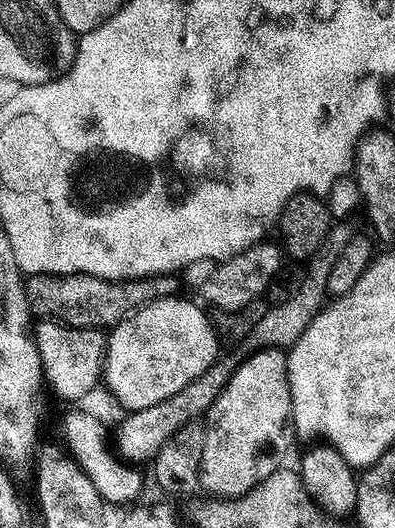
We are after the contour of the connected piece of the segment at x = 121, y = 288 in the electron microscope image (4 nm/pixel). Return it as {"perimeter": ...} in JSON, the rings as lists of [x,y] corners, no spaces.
{"perimeter":[[[70,272],[67,274],[34,274],[26,282],[26,292],[31,313],[40,318],[61,321],[64,325],[74,327],[111,328],[123,318],[129,318],[136,310],[142,309],[159,298],[170,298],[177,293],[180,282],[175,273],[151,274],[149,278],[131,278],[125,282],[111,282],[105,278],[95,278],[87,272]]]}

